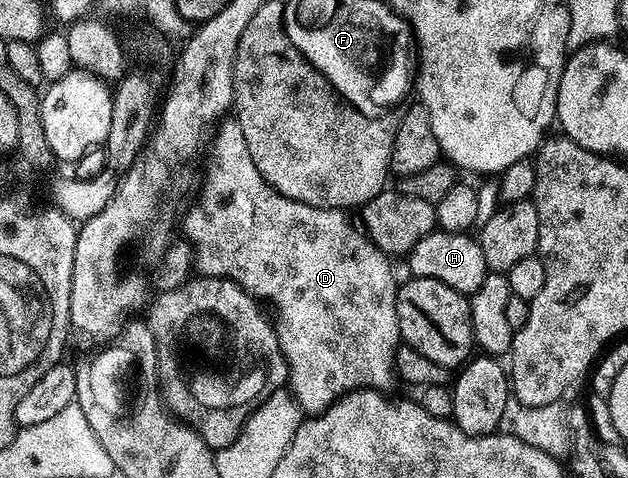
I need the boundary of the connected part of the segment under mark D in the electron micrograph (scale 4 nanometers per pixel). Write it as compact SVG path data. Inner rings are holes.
M225 117L215 127L210 138L210 145L206 150L206 161L203 163L203 170L204 183L200 186L200 195L197 196L196 203L189 208L188 215L184 218L184 230L182 226L183 237L192 246L191 253L194 255L195 269L200 269L197 271L206 278L228 278L232 282L239 284L247 294L251 294L253 298L261 303L269 302L272 305L272 310L276 313L276 323L274 323L276 345L279 353L281 355L284 353L284 362L288 365L289 384L287 383L287 385L290 387L290 393L299 404L301 411L308 416L322 414L328 407L337 402L343 394L348 394L352 390L388 392L388 389L392 386L392 381L396 382L398 378L396 373L396 351L402 345L400 329L398 328L398 312L396 311L398 278L392 275L392 266L388 263L391 262L389 255L383 254L369 240L363 229L355 221L352 223L348 219L349 215L345 211L327 210L310 204L302 204L298 200L290 200L286 196L279 194L264 179L262 172L258 172L258 168L254 168L254 159L250 157L250 148L246 148L246 136L235 117Z

